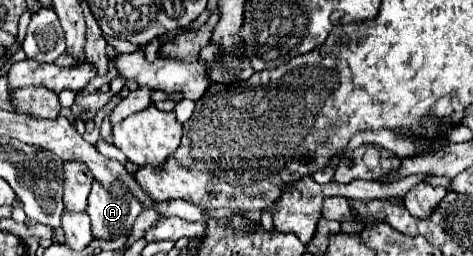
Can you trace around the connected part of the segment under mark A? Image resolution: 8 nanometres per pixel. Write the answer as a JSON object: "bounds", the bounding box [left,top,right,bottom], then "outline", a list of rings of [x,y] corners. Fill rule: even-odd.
{"bounds":[86,182,142,240],"outline":[[[94,182],[86,212],[92,220],[94,238],[116,240],[128,234],[136,216],[142,212],[142,206],[126,188],[118,186],[118,192],[114,192]]]}

